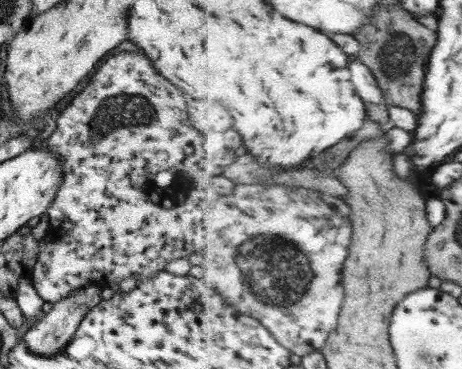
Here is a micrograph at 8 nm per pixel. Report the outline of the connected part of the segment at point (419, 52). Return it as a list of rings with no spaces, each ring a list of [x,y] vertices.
[[[387,5],[379,7],[378,10],[379,14],[371,16],[371,22],[363,28],[363,32],[357,32],[354,36],[363,47],[358,57],[373,71],[388,107],[408,108],[419,116],[422,114],[426,68],[434,47],[438,44],[439,34],[410,14],[401,12],[399,5]]]

